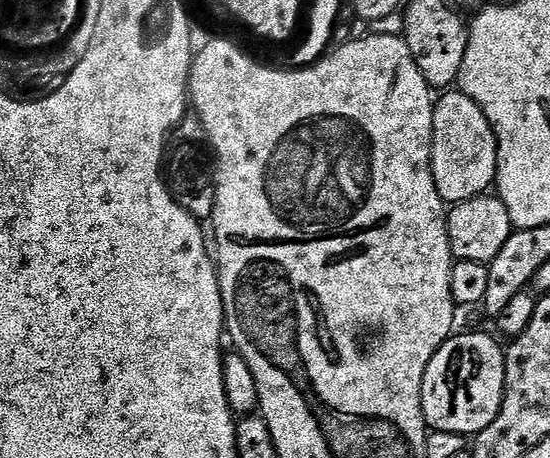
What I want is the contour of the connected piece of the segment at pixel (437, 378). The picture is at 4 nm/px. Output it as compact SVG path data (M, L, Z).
M483 332L474 335L454 334L431 357L421 379L421 411L432 430L476 437L501 408L505 392L505 351Z

